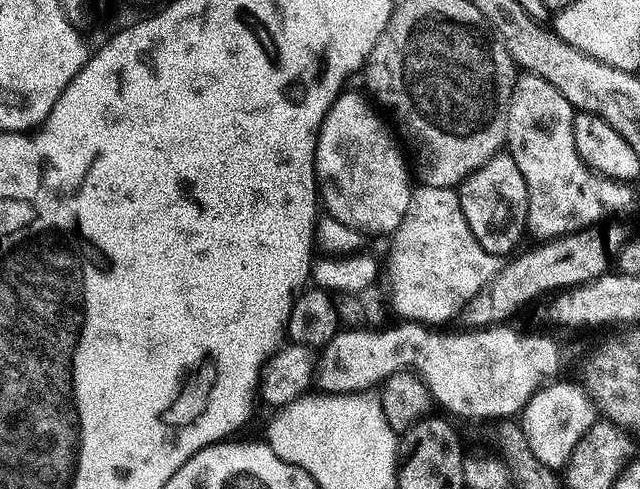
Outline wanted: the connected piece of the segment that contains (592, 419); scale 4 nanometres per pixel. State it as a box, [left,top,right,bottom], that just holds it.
[519,380,599,471]

